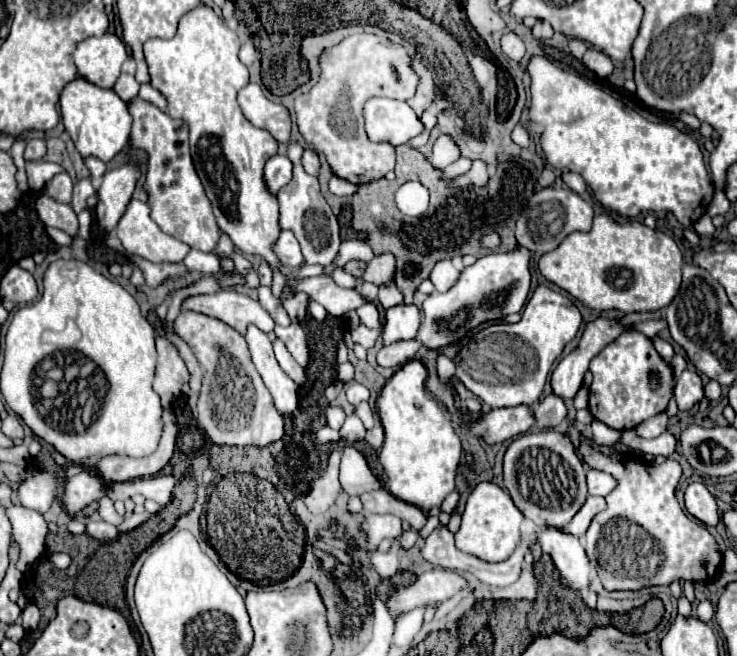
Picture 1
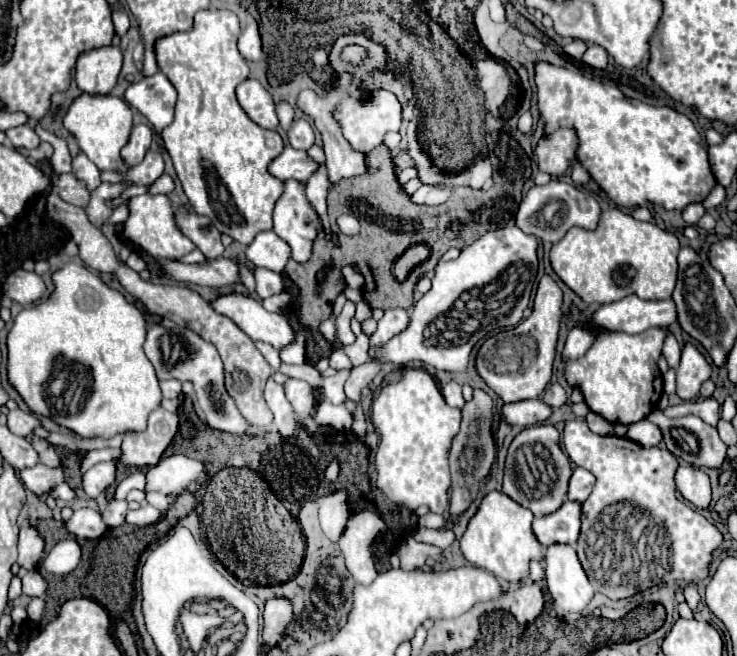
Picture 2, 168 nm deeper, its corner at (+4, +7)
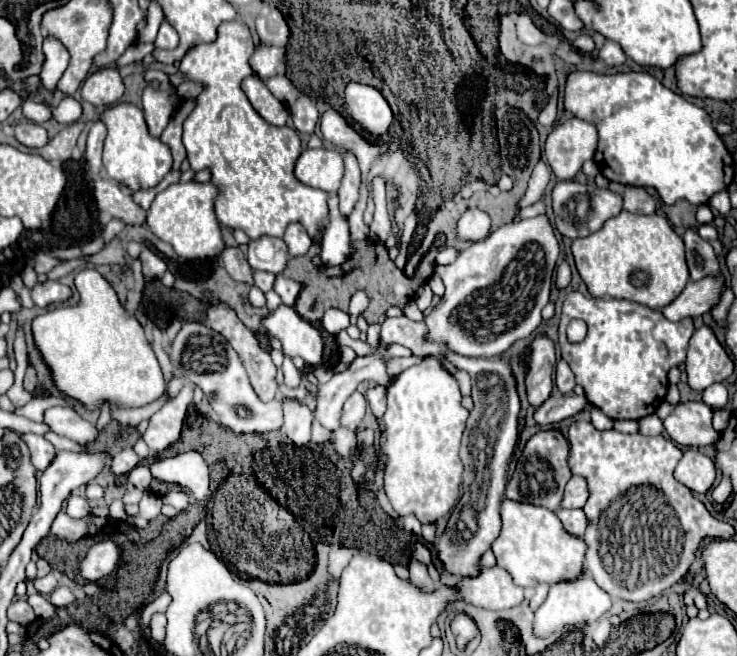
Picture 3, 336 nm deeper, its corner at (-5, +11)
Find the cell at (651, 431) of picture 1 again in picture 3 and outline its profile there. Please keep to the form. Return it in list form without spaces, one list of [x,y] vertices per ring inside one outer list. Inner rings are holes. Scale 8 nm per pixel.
[[[684,402],[674,406],[664,428],[680,446],[712,446],[720,436],[712,428],[710,408],[702,402]]]

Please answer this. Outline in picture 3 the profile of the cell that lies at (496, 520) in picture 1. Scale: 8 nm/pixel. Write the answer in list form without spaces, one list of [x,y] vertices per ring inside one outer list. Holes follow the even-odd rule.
[[[502,500],[502,532],[492,544],[492,552],[498,566],[508,570],[514,584],[522,588],[532,588],[540,582],[574,582],[584,572],[586,542],[568,534],[558,520],[558,516],[542,506],[518,504],[514,500]]]

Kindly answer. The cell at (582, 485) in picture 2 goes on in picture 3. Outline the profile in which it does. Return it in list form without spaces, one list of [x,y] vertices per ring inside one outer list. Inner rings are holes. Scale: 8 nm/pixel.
[[[572,476],[564,490],[562,508],[582,508],[586,504],[586,500],[588,500],[586,480],[582,480],[582,476]]]

